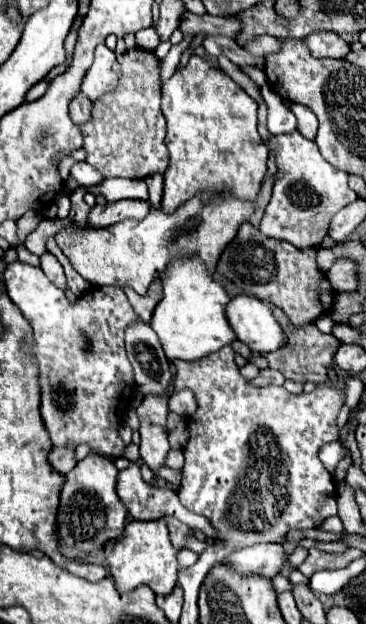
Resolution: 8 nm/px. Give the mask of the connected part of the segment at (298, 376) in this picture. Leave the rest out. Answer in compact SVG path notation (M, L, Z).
M273 307L273 317L279 321L279 325L283 327L283 331L287 333L287 345L273 351L273 353L267 353L265 359L269 363L269 369L277 369L279 373L285 375L285 379L291 379L291 381L297 381L297 383L307 383L307 381L313 381L317 385L321 383L327 383L328 380L328 369L333 365L333 351L335 347L339 347L341 343L333 337L333 335L325 335L321 333L315 323L307 323L303 327L295 327L289 317Z

